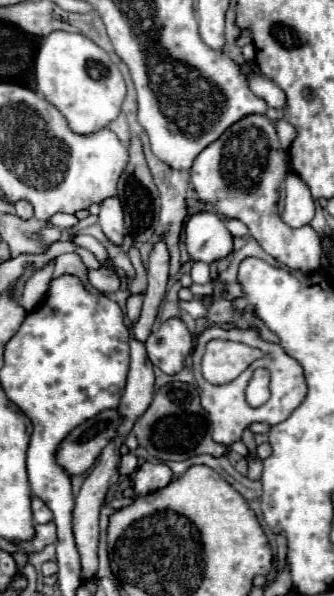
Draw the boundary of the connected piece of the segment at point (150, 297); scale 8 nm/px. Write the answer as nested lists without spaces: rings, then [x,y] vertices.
[[[158,239],[152,245],[150,257],[148,257],[148,289],[144,293],[144,307],[138,323],[134,325],[134,337],[138,341],[146,341],[150,335],[152,323],[156,319],[158,305],[166,293],[168,283],[168,267],[170,267],[170,251],[164,239]]]

